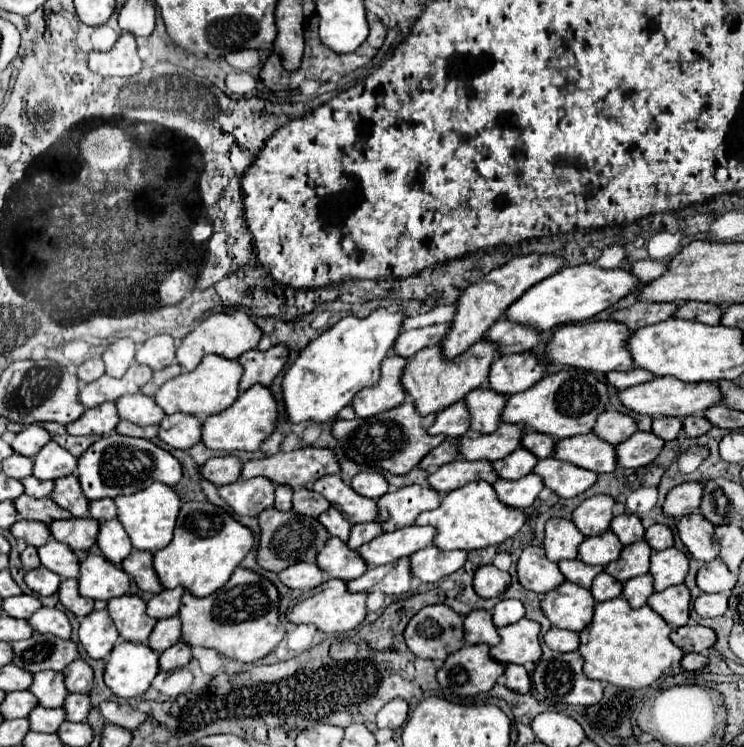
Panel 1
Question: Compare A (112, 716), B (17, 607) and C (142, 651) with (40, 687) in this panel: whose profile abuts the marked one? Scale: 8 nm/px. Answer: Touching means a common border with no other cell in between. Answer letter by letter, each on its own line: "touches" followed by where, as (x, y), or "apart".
A: apart
B: apart
C: apart

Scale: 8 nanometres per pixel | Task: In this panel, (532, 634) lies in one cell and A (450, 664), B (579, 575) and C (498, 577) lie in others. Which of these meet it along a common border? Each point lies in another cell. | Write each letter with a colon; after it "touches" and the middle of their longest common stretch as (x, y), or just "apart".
A: touches (494, 659)
B: apart
C: apart

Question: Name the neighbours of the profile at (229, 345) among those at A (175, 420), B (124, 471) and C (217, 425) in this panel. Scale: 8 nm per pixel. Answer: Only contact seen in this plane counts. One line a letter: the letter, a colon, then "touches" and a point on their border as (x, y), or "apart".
A: apart
B: apart
C: apart

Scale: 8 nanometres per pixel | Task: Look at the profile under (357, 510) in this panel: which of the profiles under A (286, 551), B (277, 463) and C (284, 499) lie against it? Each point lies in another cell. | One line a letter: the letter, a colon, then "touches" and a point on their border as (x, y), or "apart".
A: apart
B: touches (323, 476)
C: apart

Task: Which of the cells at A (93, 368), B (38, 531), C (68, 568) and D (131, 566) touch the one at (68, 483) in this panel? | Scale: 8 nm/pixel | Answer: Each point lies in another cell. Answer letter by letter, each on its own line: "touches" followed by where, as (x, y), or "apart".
A: apart
B: apart
C: apart
D: apart

